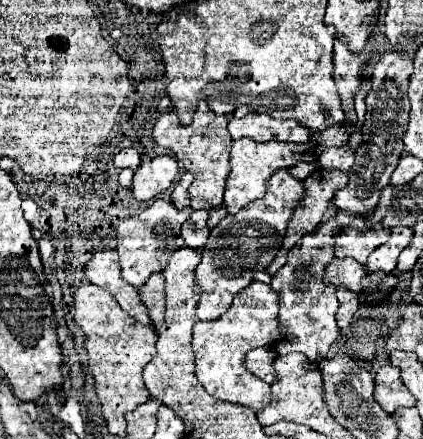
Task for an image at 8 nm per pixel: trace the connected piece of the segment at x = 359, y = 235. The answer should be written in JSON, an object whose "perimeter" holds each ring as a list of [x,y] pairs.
{"perimeter":[[[375,225],[375,229],[357,231],[357,229],[343,229],[335,239],[335,257],[353,257],[361,265],[367,263],[367,257],[373,249],[387,243],[391,229],[383,225]]]}

